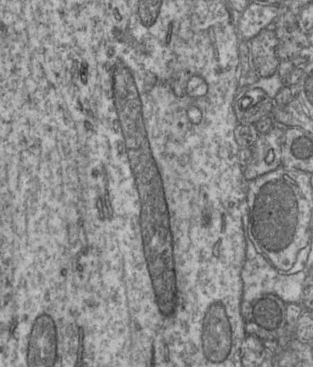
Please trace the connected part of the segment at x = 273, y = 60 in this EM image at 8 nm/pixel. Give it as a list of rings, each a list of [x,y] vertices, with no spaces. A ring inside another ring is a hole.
[[[273,27],[262,29],[250,40],[254,67],[260,77],[270,77],[277,72],[280,59],[276,54],[278,39]]]

